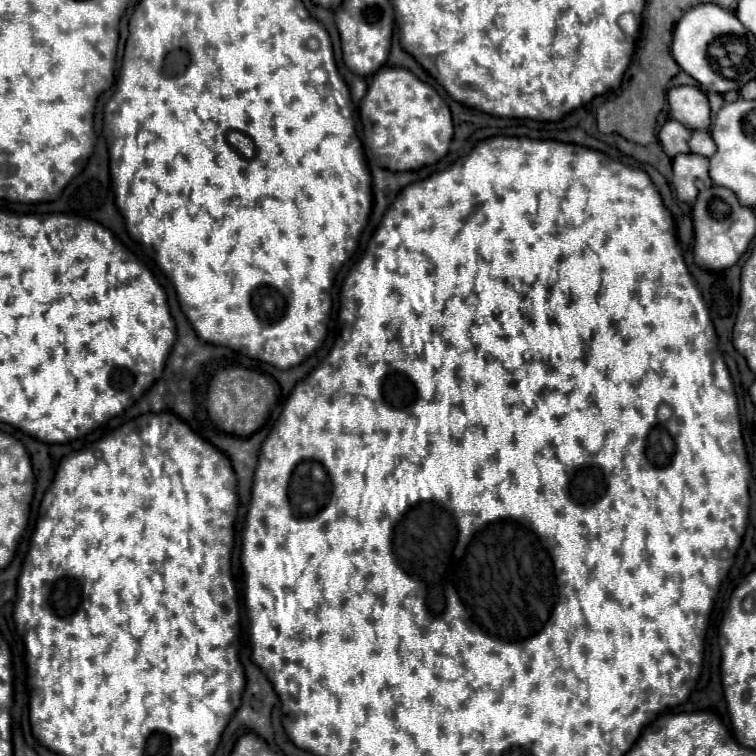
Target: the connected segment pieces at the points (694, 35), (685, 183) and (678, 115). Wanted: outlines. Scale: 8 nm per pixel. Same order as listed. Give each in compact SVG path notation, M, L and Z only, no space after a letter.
M702 3L696 5L692 9L688 9L684 13L684 17L678 21L676 31L674 31L674 43L672 43L672 57L674 61L690 75L694 77L700 87L704 91L712 91L712 93L728 93L728 91L738 91L738 83L736 81L726 81L726 77L722 77L720 73L716 73L710 63L708 63L708 45L720 37L720 35L736 35L736 37L748 37L750 43L750 31L738 21L738 17L734 15L734 11L722 9L714 3Z
M696 153L674 157L674 179L672 185L676 189L676 195L684 203L694 203L700 187L710 187L712 181L708 177L708 159L700 157Z
M682 85L682 87L672 87L668 91L668 105L670 105L670 115L678 123L682 123L690 131L706 131L710 127L710 107L704 91L698 87Z

